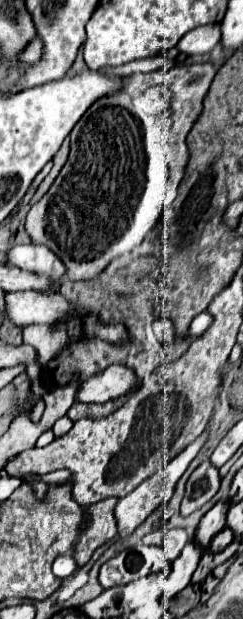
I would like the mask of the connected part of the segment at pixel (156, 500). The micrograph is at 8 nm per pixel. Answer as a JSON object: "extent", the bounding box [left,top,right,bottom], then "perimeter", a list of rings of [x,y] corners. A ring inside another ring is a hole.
{"extent":[116,424,210,536],"perimeter":[[[208,424],[208,428],[206,428],[194,442],[190,442],[176,458],[172,458],[170,462],[166,462],[164,470],[160,470],[160,472],[156,472],[154,476],[146,478],[146,480],[144,480],[138,488],[134,488],[128,496],[124,496],[124,498],[118,500],[118,504],[116,504],[116,520],[118,520],[120,536],[124,536],[124,532],[134,532],[134,530],[148,518],[148,514],[150,514],[156,506],[160,506],[160,504],[164,504],[164,502],[170,500],[176,482],[178,482],[180,476],[186,472],[186,468],[188,468],[188,464],[194,460],[194,456],[200,452],[200,448],[204,446],[204,442],[208,440],[208,434],[210,434],[210,424]]]}

